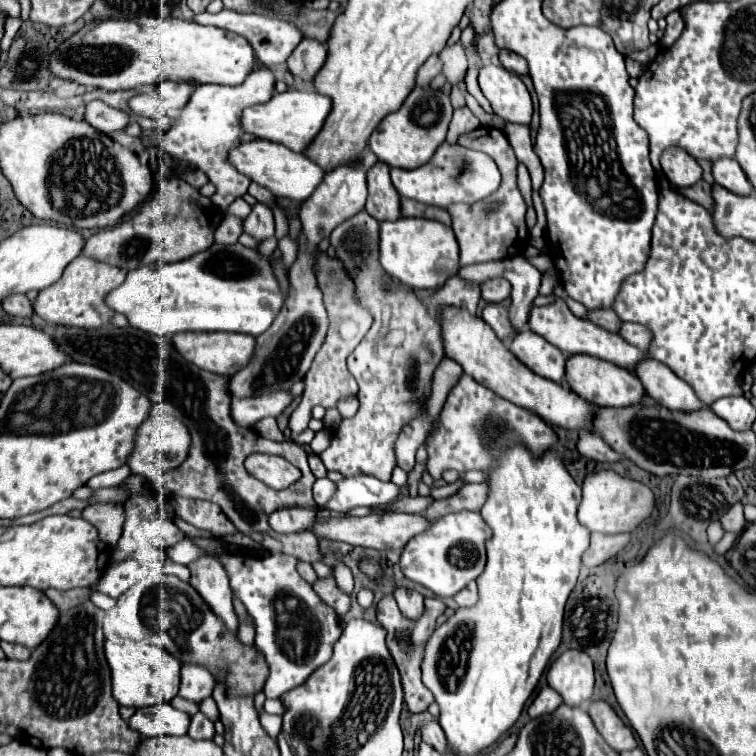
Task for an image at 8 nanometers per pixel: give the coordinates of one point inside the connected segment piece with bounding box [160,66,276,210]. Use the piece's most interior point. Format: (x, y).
(209, 126)

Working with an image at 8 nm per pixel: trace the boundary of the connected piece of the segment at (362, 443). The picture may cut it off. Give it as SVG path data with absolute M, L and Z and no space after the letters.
M360 210L352 220L346 220L330 234L330 244L354 282L354 298L372 312L374 326L348 358L348 368L360 386L360 408L354 418L340 424L334 432L336 444L330 444L320 454L320 460L328 470L336 470L344 476L368 474L388 482L396 466L394 440L400 428L420 414L430 394L432 374L442 360L442 338L438 320L428 314L414 290L402 286L382 270L378 260L378 232L380 222L366 210Z

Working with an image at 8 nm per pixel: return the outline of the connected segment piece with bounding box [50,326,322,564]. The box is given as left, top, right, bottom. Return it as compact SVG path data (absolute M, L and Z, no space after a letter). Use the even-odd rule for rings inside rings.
M54 326L50 330L50 336L58 344L58 348L68 356L72 362L92 364L98 368L104 368L106 372L120 376L130 386L142 390L142 394L150 396L158 402L168 402L174 406L174 416L182 420L190 432L190 450L186 460L172 470L172 478L178 484L176 496L184 498L200 498L210 500L222 508L222 512L232 520L232 524L246 536L250 536L254 542L262 544L270 552L286 552L296 556L304 562L316 562L320 560L316 538L306 530L300 534L278 534L268 526L268 514L286 506L304 506L312 510L322 510L312 500L312 484L314 476L308 468L308 456L306 452L288 442L274 442L266 440L258 434L254 428L242 428L230 418L230 394L226 390L226 376L218 376L206 370L200 370L194 364L188 364L178 352L174 350L170 340L162 340L154 334L138 332L136 328L72 328L72 326ZM250 454L276 454L300 468L302 478L286 488L286 490L274 490L266 486L264 482L256 480L248 474L244 468L244 460Z

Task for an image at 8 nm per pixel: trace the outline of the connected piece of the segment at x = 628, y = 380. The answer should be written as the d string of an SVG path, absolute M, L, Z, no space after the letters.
M568 356L566 358L566 380L568 386L586 402L596 406L630 406L638 404L642 400L642 384L634 376L634 372L628 372L626 368L618 368L616 364L610 364L606 360L598 360L594 356Z

